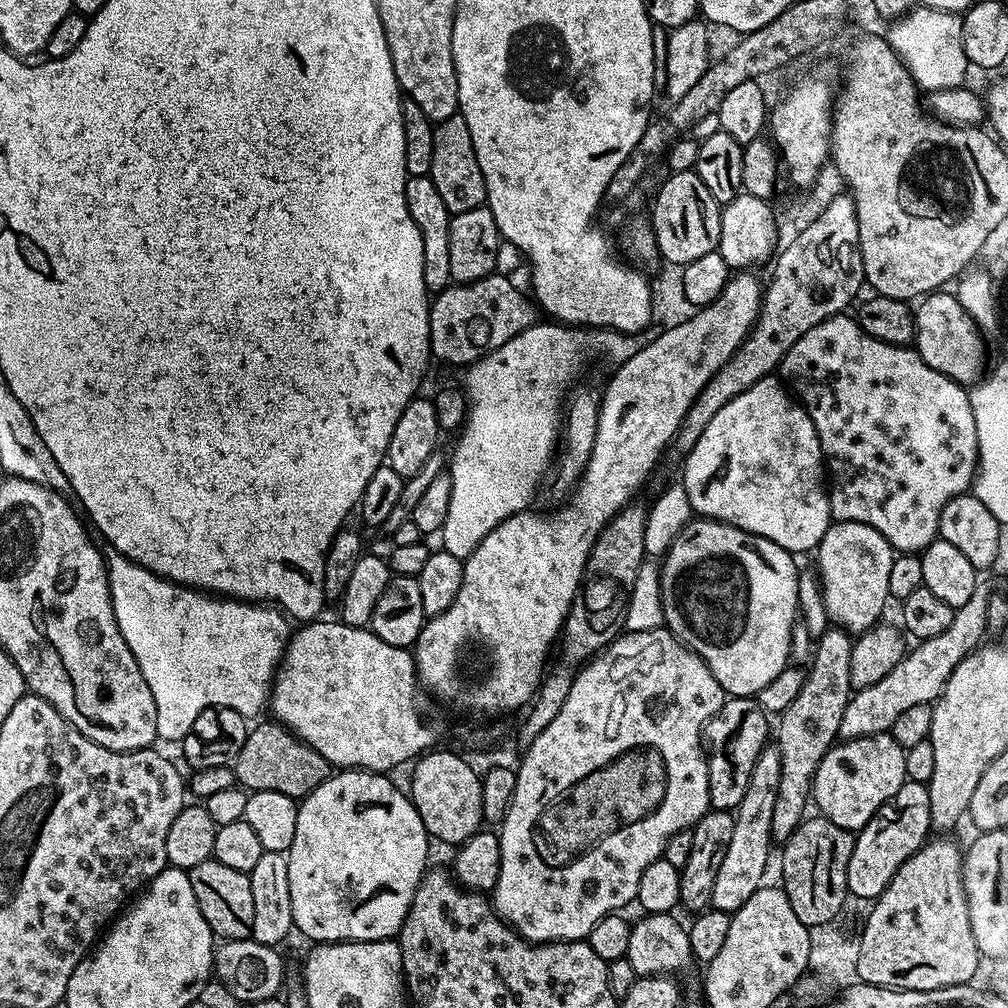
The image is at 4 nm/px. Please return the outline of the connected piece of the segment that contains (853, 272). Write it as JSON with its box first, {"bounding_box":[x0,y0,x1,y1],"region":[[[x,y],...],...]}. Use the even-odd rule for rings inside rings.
{"bounding_box":[674,192,865,458],"region":[[[841,192],[834,200],[831,200],[824,212],[821,212],[820,216],[813,220],[797,239],[781,247],[772,266],[774,266],[772,278],[769,286],[767,284],[765,287],[760,316],[755,327],[740,345],[740,349],[719,368],[710,382],[700,391],[700,397],[690,406],[690,410],[684,415],[683,424],[674,433],[674,449],[676,448],[680,458],[687,457],[688,451],[698,442],[702,430],[706,430],[710,418],[714,418],[714,414],[718,414],[718,410],[723,404],[732,401],[738,394],[744,393],[764,376],[771,375],[779,367],[784,355],[789,352],[790,346],[802,334],[829,316],[843,313],[847,309],[844,307],[851,302],[856,292],[860,288],[863,289],[865,283],[864,263],[861,258],[857,216],[851,195]]]}

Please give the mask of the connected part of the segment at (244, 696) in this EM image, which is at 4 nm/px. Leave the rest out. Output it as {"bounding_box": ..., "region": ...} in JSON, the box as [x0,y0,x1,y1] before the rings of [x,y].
{"bounding_box":[106,554,290,741],"region":[[[119,554],[109,555],[106,563],[114,618],[138,662],[138,670],[142,670],[142,678],[146,678],[146,686],[150,686],[150,694],[154,694],[156,734],[161,741],[183,741],[190,726],[194,726],[194,718],[207,708],[238,710],[246,718],[253,718],[263,708],[265,711],[272,694],[272,681],[290,639],[289,617],[279,607],[221,598],[176,584]]]}

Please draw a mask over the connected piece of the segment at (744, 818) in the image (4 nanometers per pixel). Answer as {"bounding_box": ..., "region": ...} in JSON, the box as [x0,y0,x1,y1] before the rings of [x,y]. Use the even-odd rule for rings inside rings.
{"bounding_box":[711,746,782,914],"region":[[[765,746],[758,754],[758,762],[754,762],[746,794],[742,794],[742,802],[734,810],[734,834],[730,838],[730,846],[726,846],[726,858],[722,858],[722,866],[718,866],[718,874],[714,877],[711,907],[729,914],[737,912],[746,902],[746,898],[750,898],[750,894],[754,894],[761,887],[767,852],[774,845],[771,818],[775,798],[778,796],[780,777],[782,758],[779,756],[779,750],[776,746]]]}

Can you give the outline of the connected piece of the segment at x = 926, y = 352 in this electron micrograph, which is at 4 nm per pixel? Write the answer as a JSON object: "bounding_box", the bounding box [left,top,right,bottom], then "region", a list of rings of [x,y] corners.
{"bounding_box":[914,290,985,386],"region":[[[948,290],[929,293],[917,303],[914,318],[916,330],[914,348],[919,352],[917,353],[919,359],[961,386],[971,385],[981,379],[985,371],[984,352],[980,349],[982,332],[959,304],[959,298],[955,293]]]}

